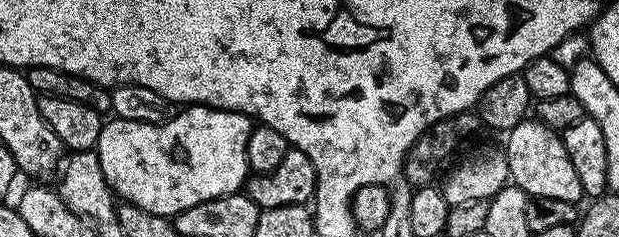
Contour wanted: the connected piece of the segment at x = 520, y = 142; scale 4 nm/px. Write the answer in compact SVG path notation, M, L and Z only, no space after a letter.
M527 117L510 130L505 139L509 182L513 186L524 189L524 193L529 196L553 197L569 203L578 203L583 198L580 177L576 177L576 169L572 161L568 161L568 149L564 149L564 141L559 132L553 131L536 117Z

